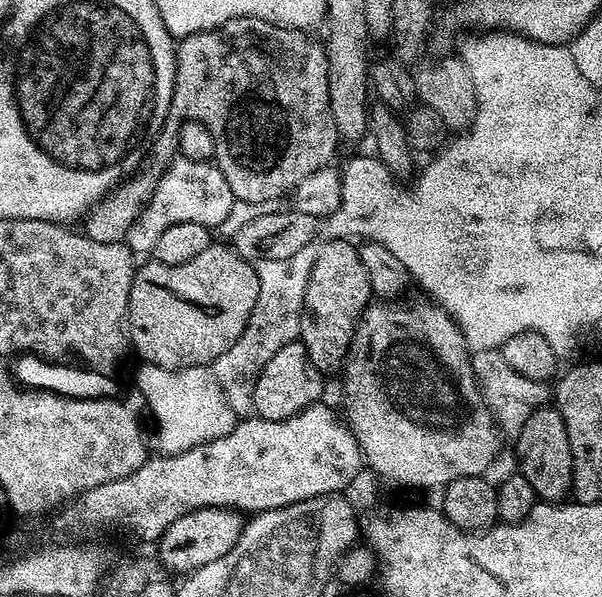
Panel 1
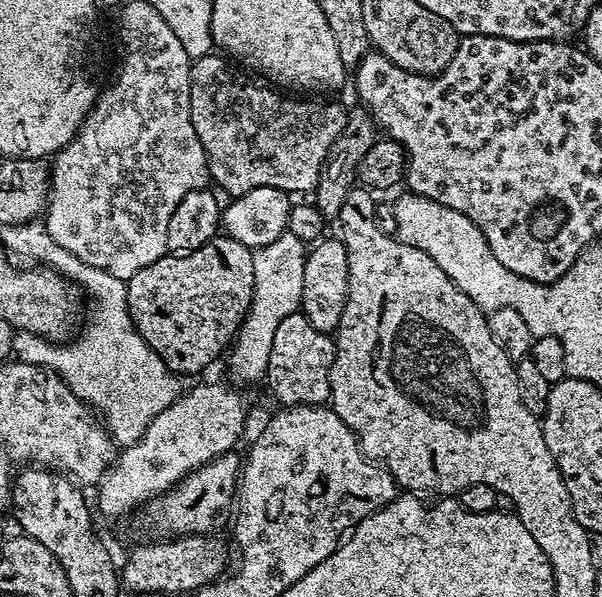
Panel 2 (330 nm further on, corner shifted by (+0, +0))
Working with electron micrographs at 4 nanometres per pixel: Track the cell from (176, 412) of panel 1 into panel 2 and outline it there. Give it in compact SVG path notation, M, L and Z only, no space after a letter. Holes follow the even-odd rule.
M43 223L9 224L3 232L3 247L13 257L21 256L24 260L32 260L28 262L51 268L75 282L87 295L89 292L93 300L92 313L89 316L87 313L86 323L79 329L78 335L67 342L53 342L29 332L16 332L12 337L15 359L55 372L78 399L87 402L99 413L109 436L117 445L137 444L150 422L182 394L182 387L181 377L171 372L162 358L154 354L142 334L138 334L128 313L127 283L114 278L114 274L106 274L106 270L98 270L82 262L70 254L70 250L62 250L62 246L50 238Z

